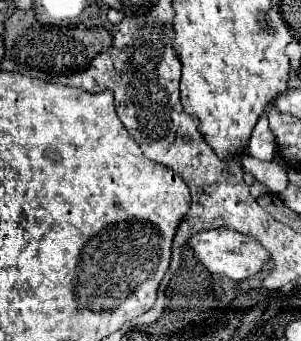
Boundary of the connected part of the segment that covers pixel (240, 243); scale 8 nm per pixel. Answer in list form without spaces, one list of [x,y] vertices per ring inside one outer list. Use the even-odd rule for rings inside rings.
[[[226,227],[200,231],[186,245],[212,275],[226,275],[232,281],[242,281],[242,265],[250,265],[250,259],[258,259],[256,255],[266,255],[254,239]]]

